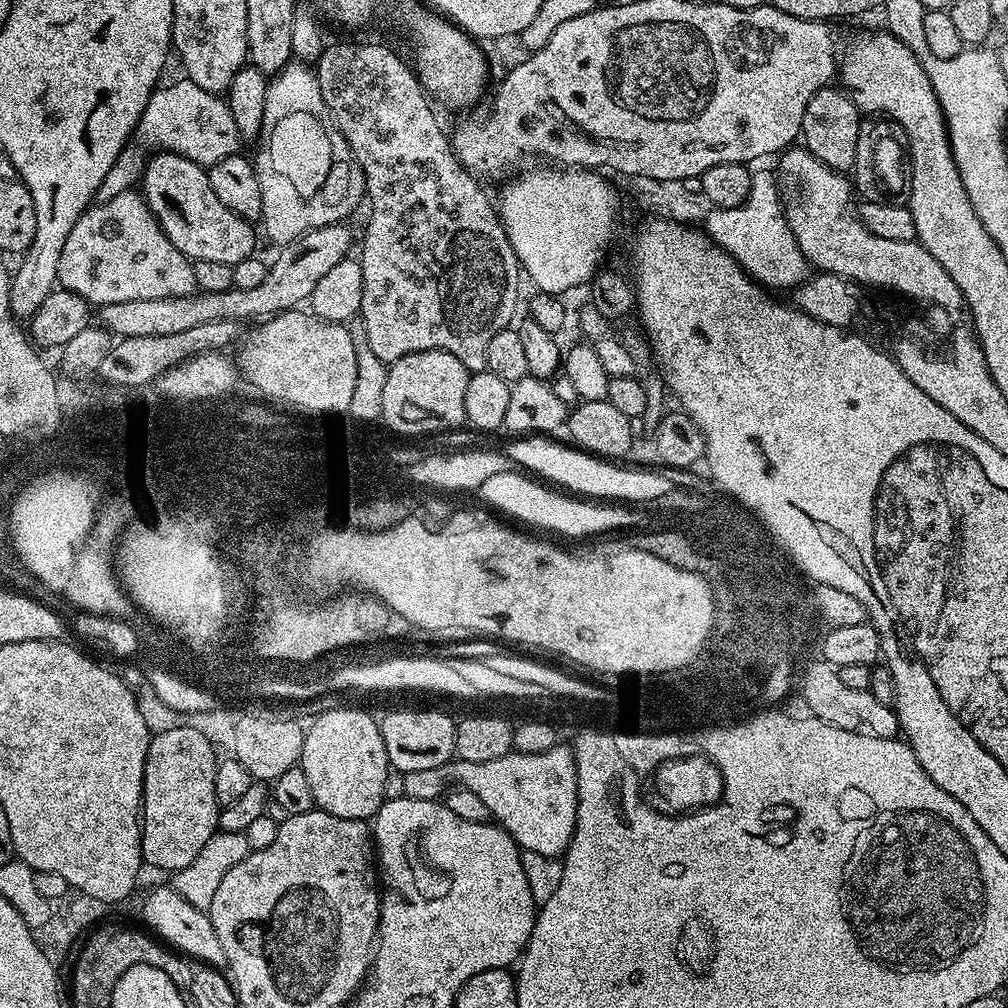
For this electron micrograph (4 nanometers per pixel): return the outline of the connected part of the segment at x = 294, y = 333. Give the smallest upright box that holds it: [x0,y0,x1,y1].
[234,310,358,414]

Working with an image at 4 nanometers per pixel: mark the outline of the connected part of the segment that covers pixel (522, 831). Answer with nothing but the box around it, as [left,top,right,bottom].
[403,746,578,858]

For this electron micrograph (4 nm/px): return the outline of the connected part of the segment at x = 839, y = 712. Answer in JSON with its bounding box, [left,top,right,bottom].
[798,662,900,739]

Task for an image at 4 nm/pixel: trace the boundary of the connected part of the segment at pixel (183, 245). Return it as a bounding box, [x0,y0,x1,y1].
[142,151,257,265]

